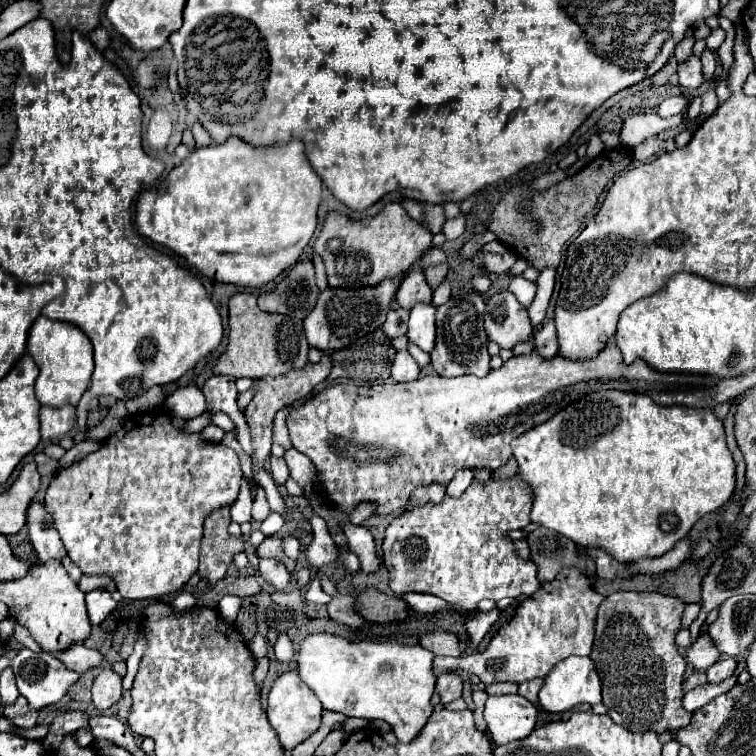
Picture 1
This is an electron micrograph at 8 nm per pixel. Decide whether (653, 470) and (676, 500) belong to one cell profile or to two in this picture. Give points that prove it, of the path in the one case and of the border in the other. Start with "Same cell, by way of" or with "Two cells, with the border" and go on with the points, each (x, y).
Same cell, by way of (671, 482)

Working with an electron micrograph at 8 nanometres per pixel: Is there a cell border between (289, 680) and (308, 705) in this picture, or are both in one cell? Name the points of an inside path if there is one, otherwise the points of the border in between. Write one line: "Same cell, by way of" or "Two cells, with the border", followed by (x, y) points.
Same cell, by way of (300, 693)

